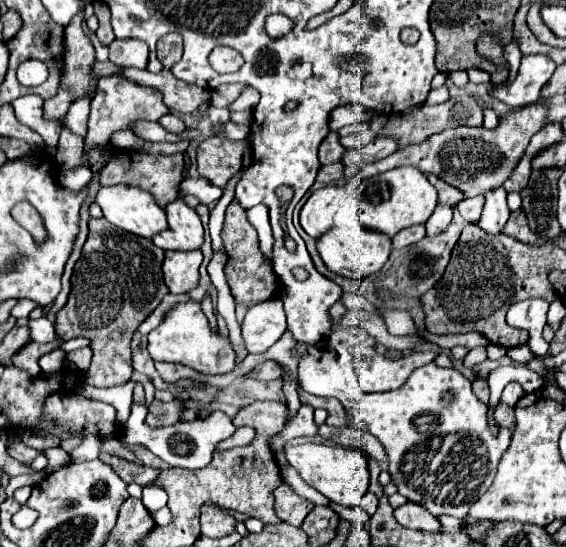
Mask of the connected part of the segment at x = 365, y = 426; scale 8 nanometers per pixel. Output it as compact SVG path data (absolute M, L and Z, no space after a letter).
M324 340L312 346L298 344L296 350L302 356L298 366L302 390L312 396L338 398L352 428L370 432L372 436L377 432L377 437L383 437L378 438L378 442L386 450L388 472L398 494L424 506L434 516L468 516L472 504L494 482L498 462L513 432L500 427L496 436L490 434L486 424L488 406L476 398L472 382L466 376L456 368L426 364L416 368L406 384L394 392L362 394L350 353L334 353Z

